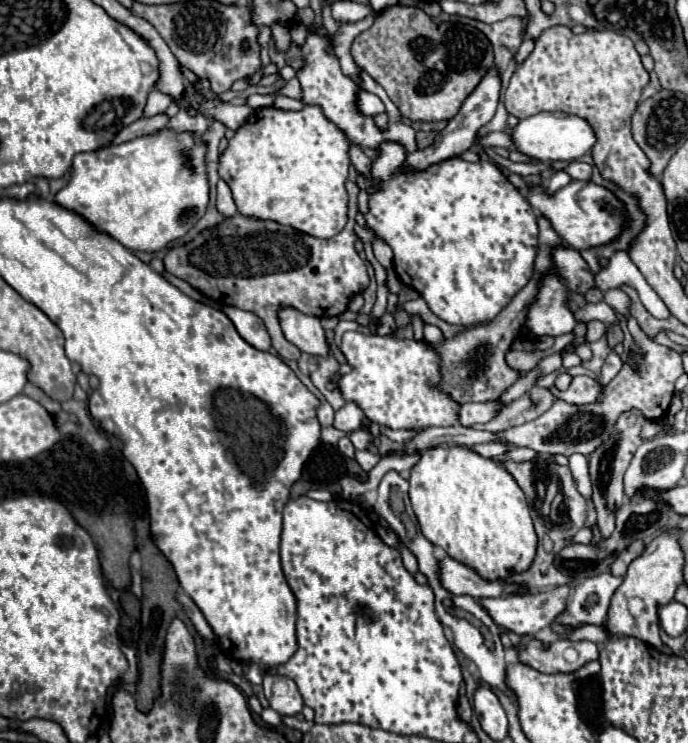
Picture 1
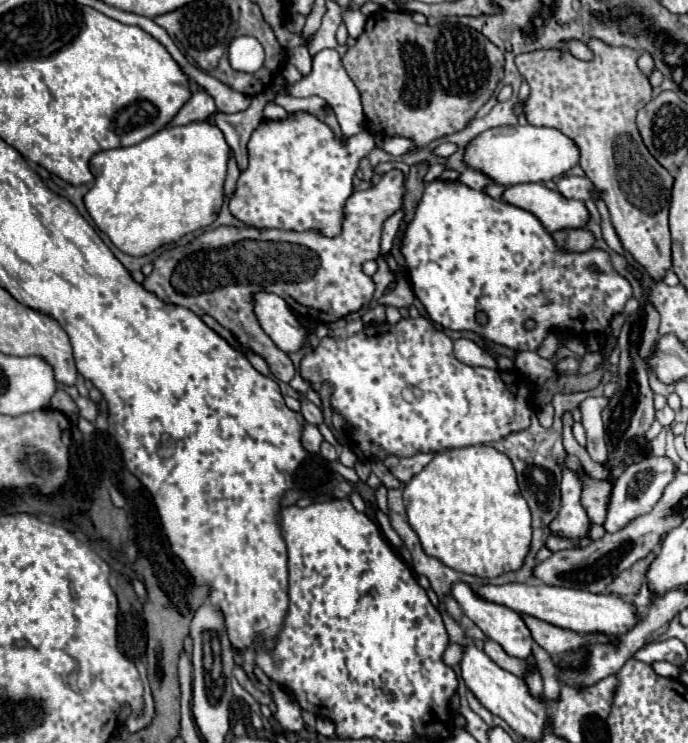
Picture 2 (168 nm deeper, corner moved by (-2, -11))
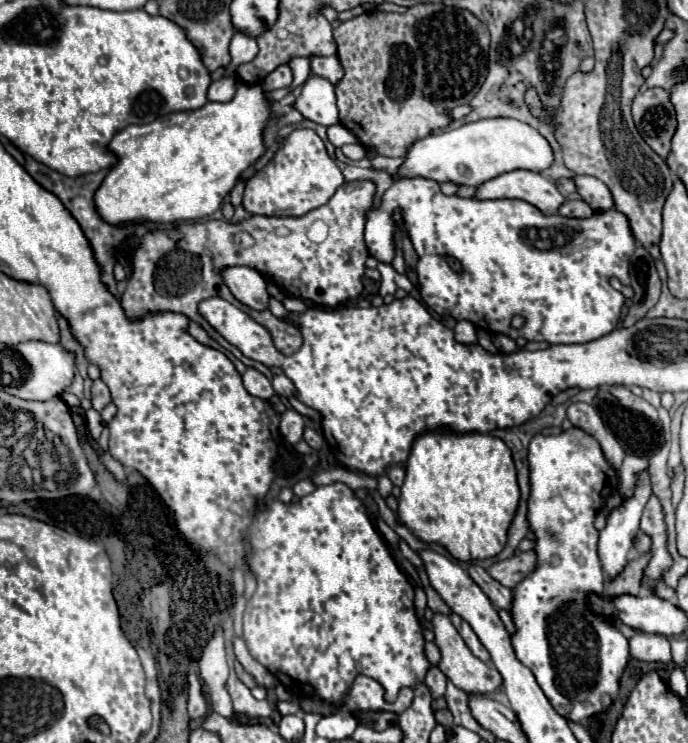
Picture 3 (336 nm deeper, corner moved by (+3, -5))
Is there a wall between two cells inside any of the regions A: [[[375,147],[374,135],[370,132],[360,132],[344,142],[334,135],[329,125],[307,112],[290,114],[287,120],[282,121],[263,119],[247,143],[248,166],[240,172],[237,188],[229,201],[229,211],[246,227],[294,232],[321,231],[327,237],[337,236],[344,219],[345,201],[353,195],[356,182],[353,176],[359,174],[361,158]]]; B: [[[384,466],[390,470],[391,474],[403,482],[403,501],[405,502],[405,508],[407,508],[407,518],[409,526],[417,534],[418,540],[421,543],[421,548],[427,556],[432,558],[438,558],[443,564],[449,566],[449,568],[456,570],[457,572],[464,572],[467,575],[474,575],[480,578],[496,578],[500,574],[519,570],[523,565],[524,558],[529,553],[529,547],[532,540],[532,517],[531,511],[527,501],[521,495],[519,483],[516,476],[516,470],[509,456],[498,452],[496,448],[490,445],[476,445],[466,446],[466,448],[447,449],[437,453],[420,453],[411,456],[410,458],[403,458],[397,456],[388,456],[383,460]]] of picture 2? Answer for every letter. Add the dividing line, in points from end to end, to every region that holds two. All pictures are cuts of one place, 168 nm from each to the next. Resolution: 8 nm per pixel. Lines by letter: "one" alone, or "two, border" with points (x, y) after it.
A: one
B: two, border (434, 453), (428, 462), (404, 484)

